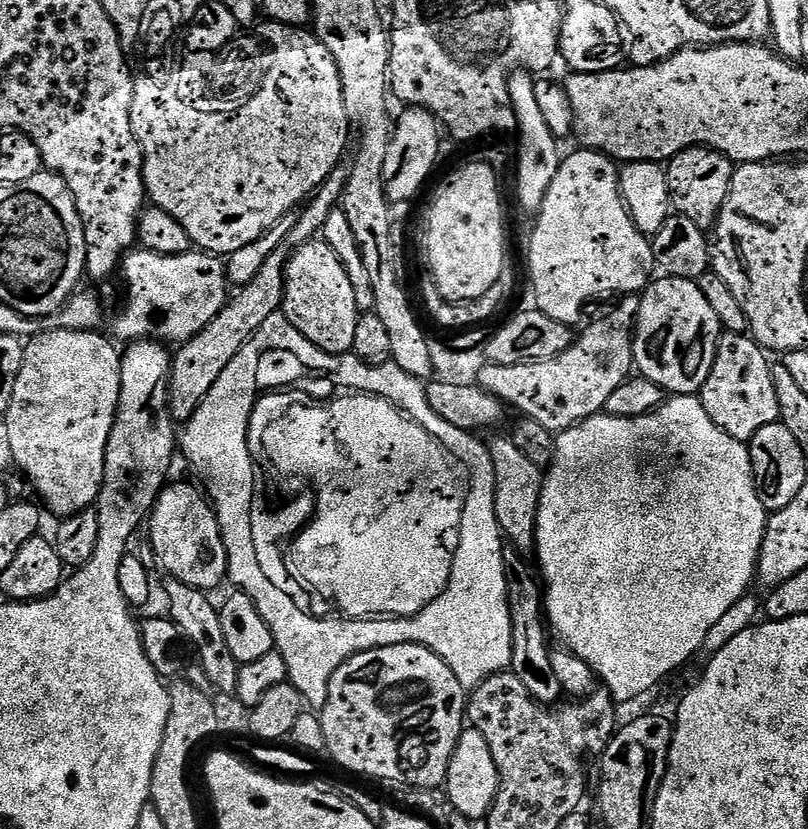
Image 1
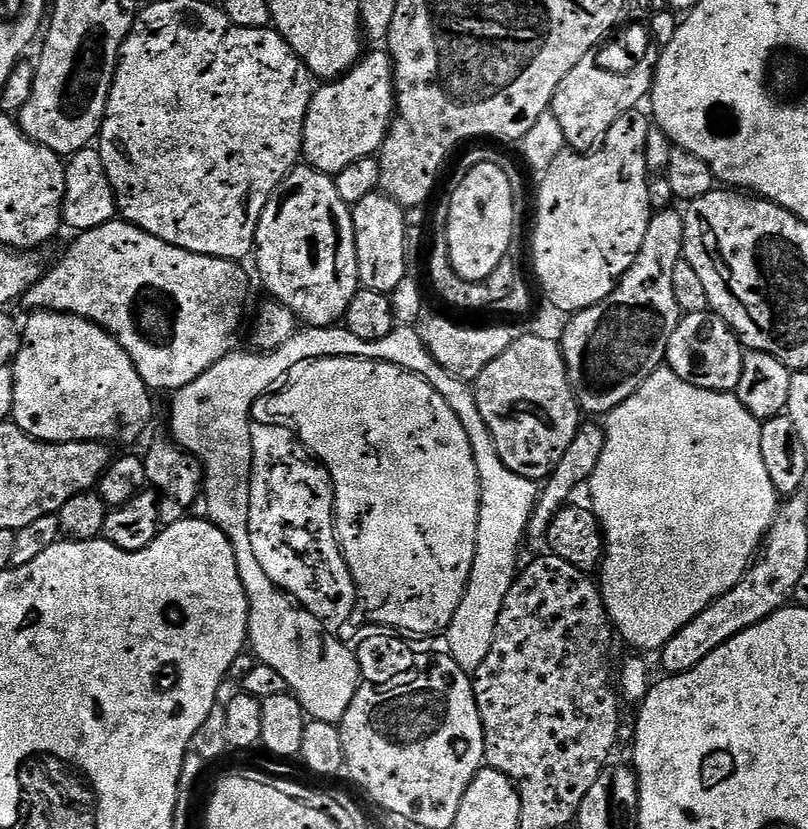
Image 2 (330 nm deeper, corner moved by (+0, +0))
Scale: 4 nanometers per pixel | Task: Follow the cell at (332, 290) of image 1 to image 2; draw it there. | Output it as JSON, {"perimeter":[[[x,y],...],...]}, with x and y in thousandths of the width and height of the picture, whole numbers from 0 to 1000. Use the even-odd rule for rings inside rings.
{"perimeter":[[[368,200],[358,207],[356,212],[339,229],[339,234],[329,244],[329,253],[324,253],[324,263],[319,268],[317,279],[317,292],[314,296],[314,315],[317,323],[322,327],[322,338],[327,341],[327,347],[333,352],[335,361],[343,367],[354,369],[366,380],[368,387],[375,388],[382,396],[410,396],[420,392],[425,387],[428,374],[433,364],[438,364],[438,355],[444,352],[448,344],[443,331],[443,302],[441,300],[441,288],[438,287],[438,268],[436,267],[436,251],[428,244],[423,244],[423,238],[418,235],[418,224],[415,216],[405,207],[395,207],[385,200]]]}

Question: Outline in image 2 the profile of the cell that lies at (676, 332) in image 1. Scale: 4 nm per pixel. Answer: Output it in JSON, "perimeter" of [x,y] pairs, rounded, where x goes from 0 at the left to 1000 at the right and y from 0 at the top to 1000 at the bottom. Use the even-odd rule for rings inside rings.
{"perimeter":[[[880,374],[853,376],[843,380],[834,403],[829,403],[825,443],[839,456],[880,473],[910,474],[913,456],[918,456],[918,437],[922,419],[910,404],[903,392]]]}

